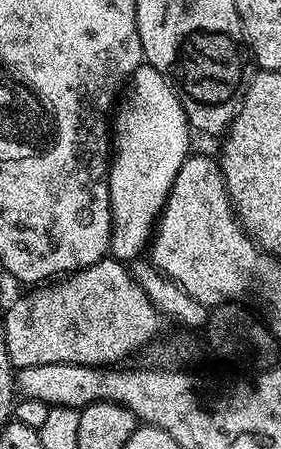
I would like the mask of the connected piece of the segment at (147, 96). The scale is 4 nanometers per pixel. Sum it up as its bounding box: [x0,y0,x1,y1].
[107,64,192,262]

